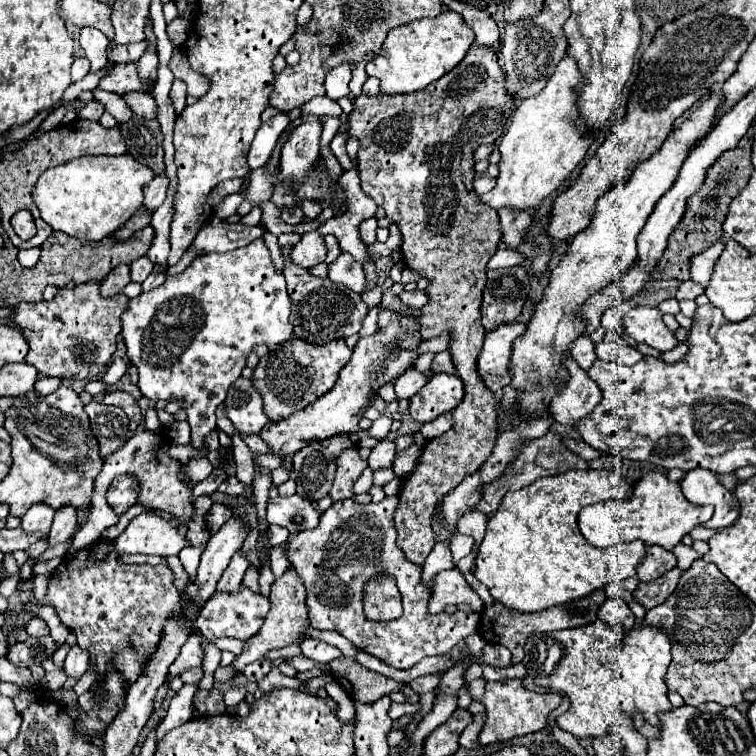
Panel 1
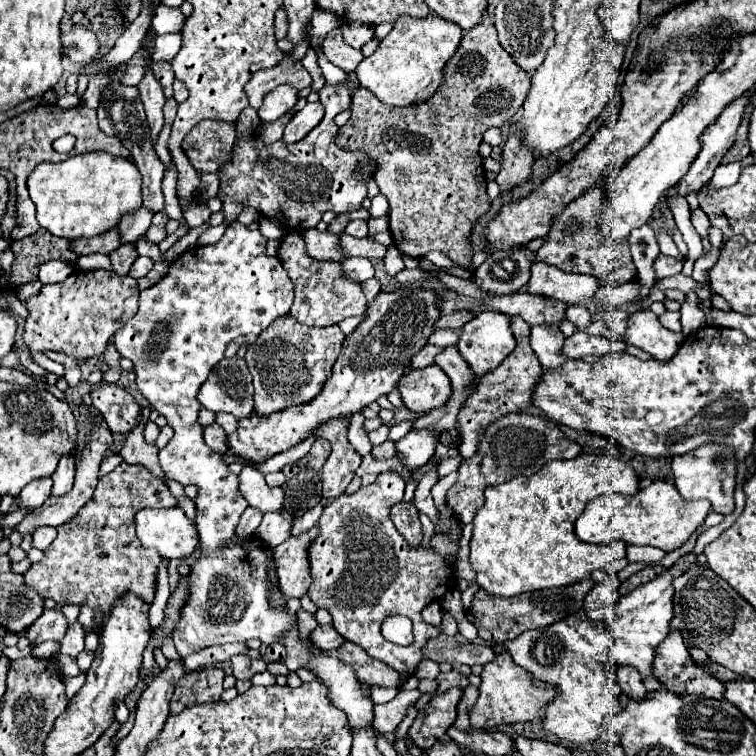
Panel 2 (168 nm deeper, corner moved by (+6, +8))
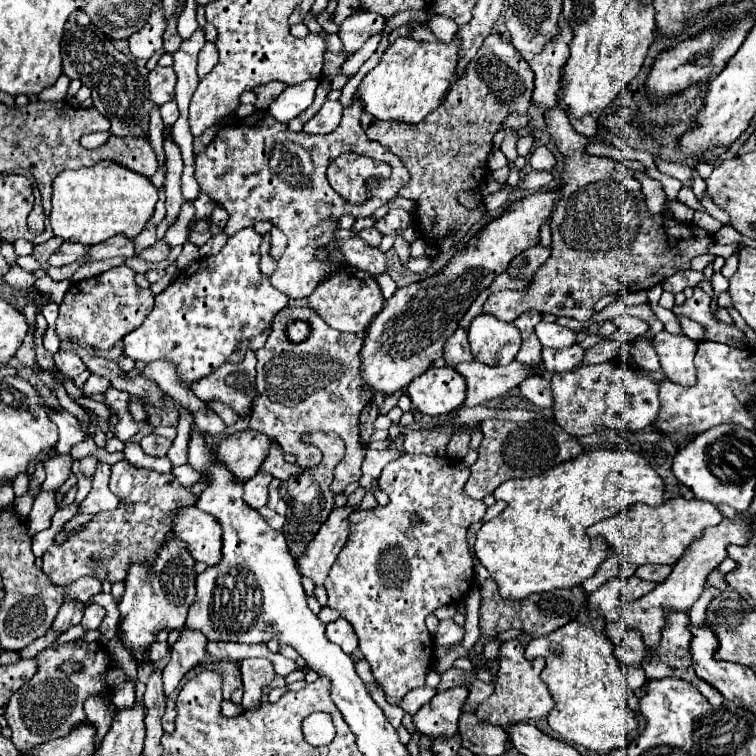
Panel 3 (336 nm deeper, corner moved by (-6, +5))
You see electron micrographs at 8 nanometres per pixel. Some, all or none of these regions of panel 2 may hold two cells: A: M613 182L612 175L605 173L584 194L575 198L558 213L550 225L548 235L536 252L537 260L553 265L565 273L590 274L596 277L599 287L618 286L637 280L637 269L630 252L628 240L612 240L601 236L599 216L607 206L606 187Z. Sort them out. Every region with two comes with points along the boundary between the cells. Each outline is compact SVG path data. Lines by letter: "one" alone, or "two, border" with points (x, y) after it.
A: one

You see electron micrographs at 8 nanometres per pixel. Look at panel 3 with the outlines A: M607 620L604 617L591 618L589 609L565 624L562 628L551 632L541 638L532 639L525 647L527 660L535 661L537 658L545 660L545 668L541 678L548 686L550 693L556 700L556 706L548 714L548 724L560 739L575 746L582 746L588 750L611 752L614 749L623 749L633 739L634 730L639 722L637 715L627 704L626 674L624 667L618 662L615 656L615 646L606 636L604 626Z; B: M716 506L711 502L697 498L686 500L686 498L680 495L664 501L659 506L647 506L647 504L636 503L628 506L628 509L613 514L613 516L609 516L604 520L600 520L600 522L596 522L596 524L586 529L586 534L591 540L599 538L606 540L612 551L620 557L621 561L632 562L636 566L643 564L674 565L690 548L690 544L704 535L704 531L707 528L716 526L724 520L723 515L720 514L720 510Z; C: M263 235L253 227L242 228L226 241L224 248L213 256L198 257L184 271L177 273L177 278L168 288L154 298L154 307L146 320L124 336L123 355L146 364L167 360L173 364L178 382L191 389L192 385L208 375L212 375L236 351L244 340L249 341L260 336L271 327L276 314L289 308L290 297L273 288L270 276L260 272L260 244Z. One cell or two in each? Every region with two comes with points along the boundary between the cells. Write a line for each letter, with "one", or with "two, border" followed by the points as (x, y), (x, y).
A: one
B: one
C: one

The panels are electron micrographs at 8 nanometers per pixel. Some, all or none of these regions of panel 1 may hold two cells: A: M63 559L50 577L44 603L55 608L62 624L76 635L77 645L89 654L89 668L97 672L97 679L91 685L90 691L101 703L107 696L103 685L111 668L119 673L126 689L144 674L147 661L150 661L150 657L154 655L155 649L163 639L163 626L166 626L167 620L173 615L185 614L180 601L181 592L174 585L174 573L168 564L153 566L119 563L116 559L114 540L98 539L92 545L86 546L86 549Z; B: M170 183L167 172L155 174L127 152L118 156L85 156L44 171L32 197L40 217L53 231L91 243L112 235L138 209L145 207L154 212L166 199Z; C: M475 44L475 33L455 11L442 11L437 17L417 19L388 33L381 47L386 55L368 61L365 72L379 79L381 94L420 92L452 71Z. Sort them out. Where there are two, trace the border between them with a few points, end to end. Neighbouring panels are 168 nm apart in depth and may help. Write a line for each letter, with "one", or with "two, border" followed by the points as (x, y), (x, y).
A: one
B: two, border (154, 173), (142, 190), (142, 204), (144, 206)
C: one

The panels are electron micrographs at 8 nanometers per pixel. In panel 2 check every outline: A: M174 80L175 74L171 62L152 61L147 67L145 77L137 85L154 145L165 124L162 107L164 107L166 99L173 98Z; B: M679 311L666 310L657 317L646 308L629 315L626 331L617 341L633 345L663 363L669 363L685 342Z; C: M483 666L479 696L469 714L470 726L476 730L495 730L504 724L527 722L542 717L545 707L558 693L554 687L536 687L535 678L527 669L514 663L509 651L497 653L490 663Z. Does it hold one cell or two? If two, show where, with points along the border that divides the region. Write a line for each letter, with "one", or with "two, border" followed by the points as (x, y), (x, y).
A: two, border (149, 66), (153, 77), (159, 83), (166, 98)
B: two, border (658, 317), (657, 319), (665, 328), (681, 332)
C: one

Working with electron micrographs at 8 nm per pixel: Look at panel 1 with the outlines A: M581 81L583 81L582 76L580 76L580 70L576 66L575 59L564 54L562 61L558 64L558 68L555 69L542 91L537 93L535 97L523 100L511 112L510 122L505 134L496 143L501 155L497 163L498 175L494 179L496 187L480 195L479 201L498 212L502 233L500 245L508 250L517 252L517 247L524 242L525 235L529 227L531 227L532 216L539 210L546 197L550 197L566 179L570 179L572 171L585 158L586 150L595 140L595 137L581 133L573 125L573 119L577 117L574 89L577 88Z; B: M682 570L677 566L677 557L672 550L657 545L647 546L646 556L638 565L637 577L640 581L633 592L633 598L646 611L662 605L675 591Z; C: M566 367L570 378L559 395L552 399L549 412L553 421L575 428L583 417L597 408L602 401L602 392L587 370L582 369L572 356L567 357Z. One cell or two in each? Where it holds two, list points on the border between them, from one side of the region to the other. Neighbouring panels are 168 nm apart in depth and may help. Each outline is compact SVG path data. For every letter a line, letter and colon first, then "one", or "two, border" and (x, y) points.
A: two, border (496, 211), (499, 208), (505, 207), (526, 211), (531, 216)
B: two, border (676, 566), (653, 580), (640, 582)
C: one

